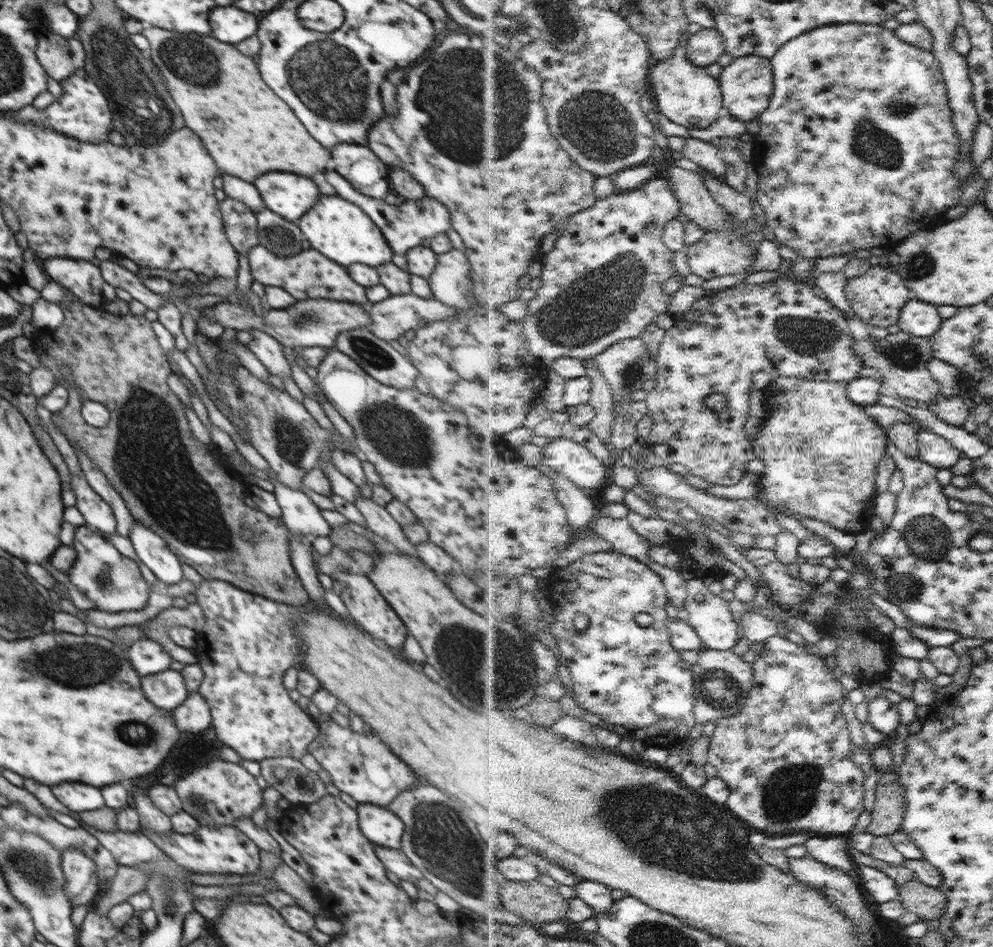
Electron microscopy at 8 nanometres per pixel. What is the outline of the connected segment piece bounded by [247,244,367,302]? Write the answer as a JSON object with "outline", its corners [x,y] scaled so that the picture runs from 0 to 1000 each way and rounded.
{"outline":[[[260,258],[255,260],[251,267],[251,280],[256,297],[263,298],[267,302],[280,302],[291,308],[296,315],[326,315],[330,317],[369,317],[369,303],[352,296],[346,281],[330,275],[318,264],[308,264],[294,270],[280,270],[269,262]]]}

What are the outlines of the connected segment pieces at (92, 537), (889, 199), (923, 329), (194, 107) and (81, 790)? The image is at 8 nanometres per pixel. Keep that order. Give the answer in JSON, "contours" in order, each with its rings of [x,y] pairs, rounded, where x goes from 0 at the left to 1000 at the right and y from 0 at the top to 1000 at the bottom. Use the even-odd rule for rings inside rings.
{"contours":[[[[81,554],[72,576],[77,580],[77,592],[73,592],[70,603],[66,605],[70,617],[79,621],[91,636],[95,636],[100,644],[123,646],[123,644],[139,644],[148,641],[151,621],[143,609],[140,599],[132,586],[119,583],[102,562],[89,554]]],[[[842,24],[821,30],[812,37],[804,38],[791,46],[778,62],[780,72],[780,105],[776,114],[765,126],[766,136],[759,143],[757,173],[764,184],[762,211],[770,223],[773,243],[780,248],[784,258],[801,263],[816,273],[853,269],[866,262],[903,263],[917,247],[941,240],[956,220],[965,215],[970,199],[961,186],[961,171],[966,156],[966,144],[959,131],[957,106],[953,87],[950,84],[949,69],[938,53],[926,51],[911,43],[903,31],[888,25]]],[[[922,313],[910,324],[905,338],[906,348],[922,355],[938,356],[945,351],[950,338],[945,334],[944,323],[924,316]]],[[[146,26],[143,36],[151,44],[155,68],[167,80],[171,101],[183,118],[186,134],[203,146],[221,183],[256,192],[268,182],[314,186],[328,177],[332,161],[308,139],[290,110],[266,89],[258,65],[242,57],[237,48],[150,26]],[[191,42],[199,42],[199,49]],[[169,57],[177,63],[169,63]]],[[[79,826],[58,828],[58,830],[52,830],[52,836],[64,851],[68,851],[75,857],[97,855],[105,851],[101,832],[93,832],[87,828],[79,828]]]]}

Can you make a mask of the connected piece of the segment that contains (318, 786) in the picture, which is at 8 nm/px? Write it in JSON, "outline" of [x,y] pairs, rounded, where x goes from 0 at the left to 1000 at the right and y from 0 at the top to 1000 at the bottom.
{"outline":[[[280,799],[263,803],[261,807],[271,830],[294,850],[308,851],[330,838],[320,816],[312,814],[300,801]]]}

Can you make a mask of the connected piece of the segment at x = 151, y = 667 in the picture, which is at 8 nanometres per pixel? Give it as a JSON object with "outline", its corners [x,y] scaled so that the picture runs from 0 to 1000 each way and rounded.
{"outline":[[[147,674],[130,682],[129,694],[134,706],[141,715],[169,707],[175,698],[166,687],[165,682]]]}

